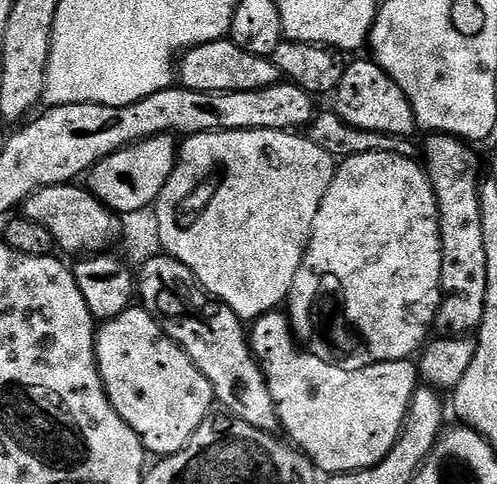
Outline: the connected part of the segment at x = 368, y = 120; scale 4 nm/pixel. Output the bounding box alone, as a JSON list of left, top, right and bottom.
[335,59,417,138]

